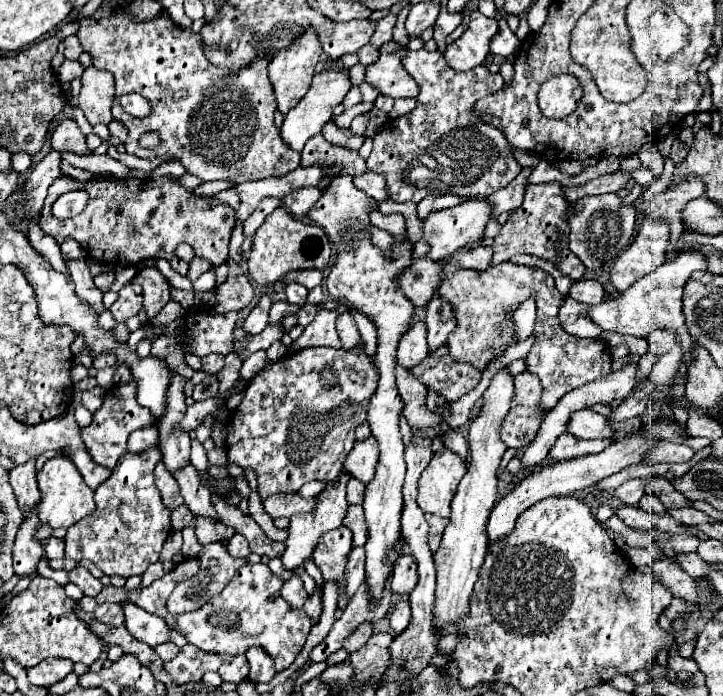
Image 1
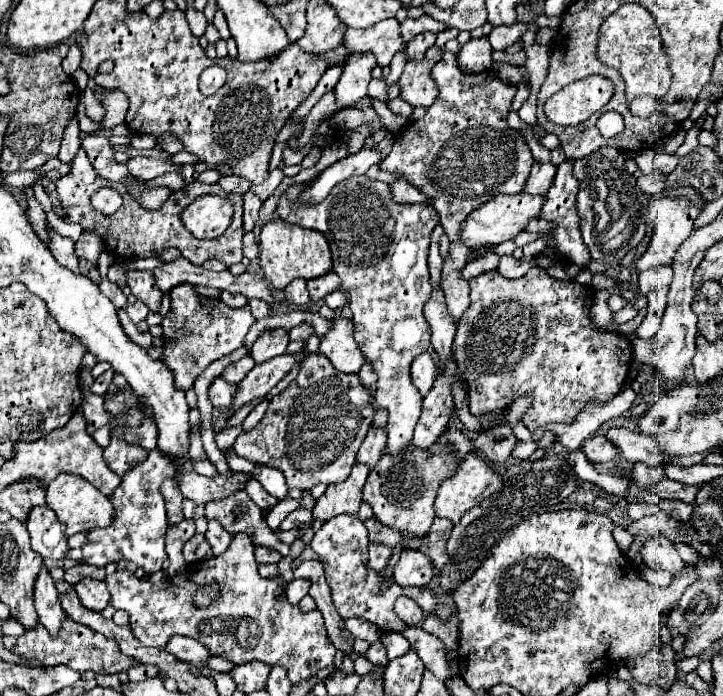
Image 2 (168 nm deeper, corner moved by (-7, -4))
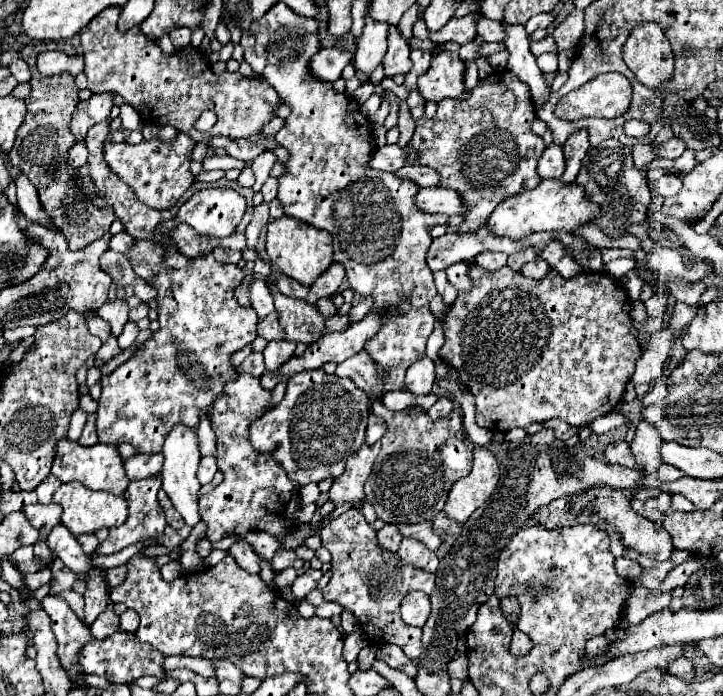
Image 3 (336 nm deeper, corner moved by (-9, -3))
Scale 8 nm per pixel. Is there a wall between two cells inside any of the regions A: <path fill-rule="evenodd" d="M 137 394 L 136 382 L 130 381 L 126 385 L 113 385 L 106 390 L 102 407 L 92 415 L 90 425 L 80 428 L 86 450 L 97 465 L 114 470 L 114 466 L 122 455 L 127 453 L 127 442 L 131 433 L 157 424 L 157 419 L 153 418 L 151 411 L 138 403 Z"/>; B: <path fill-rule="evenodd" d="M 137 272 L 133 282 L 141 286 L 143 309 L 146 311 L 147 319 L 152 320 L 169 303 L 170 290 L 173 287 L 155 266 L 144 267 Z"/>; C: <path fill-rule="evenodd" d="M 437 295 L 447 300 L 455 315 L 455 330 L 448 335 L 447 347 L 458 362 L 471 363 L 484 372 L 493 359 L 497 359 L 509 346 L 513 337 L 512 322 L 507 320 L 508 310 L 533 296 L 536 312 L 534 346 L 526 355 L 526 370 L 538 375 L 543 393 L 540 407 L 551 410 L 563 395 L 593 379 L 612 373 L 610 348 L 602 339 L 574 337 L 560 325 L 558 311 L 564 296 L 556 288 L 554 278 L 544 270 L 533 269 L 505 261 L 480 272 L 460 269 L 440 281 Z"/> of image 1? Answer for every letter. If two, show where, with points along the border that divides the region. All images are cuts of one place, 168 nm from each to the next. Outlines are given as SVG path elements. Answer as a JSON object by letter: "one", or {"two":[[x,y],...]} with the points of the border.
{"A":"one","B":"one","C":"one"}

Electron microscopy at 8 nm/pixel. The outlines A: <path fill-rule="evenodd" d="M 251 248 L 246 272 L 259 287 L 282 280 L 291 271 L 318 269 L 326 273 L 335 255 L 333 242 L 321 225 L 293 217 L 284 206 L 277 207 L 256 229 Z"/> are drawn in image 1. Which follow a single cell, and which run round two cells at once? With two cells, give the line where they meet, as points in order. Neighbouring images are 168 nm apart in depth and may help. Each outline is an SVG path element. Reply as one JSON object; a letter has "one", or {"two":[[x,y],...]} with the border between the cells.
{"A":"one"}

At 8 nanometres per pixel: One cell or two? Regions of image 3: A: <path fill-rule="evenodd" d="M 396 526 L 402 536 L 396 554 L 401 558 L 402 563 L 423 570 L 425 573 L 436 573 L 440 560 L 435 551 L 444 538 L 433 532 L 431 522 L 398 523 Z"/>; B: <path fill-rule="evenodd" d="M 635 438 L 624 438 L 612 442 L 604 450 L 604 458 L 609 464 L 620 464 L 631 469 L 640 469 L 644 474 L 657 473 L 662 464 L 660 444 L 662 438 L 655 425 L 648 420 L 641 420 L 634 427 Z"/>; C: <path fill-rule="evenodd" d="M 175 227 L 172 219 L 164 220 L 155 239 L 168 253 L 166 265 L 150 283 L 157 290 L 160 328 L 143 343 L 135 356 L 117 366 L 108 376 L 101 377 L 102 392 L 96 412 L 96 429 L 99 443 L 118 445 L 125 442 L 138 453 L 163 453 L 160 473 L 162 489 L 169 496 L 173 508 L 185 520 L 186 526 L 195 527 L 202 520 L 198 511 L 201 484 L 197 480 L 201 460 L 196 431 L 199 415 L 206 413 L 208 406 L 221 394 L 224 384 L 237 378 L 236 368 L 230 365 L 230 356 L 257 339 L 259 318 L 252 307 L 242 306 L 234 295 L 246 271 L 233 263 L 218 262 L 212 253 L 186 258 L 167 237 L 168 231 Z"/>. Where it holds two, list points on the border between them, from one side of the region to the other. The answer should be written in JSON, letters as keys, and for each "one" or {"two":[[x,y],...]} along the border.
{"A":{"two":[[402,537],[416,539],[434,551]]},"B":{"two":[[629,440],[633,462],[638,468]]},"C":{"two":[[195,429],[181,422],[175,423],[165,436],[159,450],[160,452]]}}

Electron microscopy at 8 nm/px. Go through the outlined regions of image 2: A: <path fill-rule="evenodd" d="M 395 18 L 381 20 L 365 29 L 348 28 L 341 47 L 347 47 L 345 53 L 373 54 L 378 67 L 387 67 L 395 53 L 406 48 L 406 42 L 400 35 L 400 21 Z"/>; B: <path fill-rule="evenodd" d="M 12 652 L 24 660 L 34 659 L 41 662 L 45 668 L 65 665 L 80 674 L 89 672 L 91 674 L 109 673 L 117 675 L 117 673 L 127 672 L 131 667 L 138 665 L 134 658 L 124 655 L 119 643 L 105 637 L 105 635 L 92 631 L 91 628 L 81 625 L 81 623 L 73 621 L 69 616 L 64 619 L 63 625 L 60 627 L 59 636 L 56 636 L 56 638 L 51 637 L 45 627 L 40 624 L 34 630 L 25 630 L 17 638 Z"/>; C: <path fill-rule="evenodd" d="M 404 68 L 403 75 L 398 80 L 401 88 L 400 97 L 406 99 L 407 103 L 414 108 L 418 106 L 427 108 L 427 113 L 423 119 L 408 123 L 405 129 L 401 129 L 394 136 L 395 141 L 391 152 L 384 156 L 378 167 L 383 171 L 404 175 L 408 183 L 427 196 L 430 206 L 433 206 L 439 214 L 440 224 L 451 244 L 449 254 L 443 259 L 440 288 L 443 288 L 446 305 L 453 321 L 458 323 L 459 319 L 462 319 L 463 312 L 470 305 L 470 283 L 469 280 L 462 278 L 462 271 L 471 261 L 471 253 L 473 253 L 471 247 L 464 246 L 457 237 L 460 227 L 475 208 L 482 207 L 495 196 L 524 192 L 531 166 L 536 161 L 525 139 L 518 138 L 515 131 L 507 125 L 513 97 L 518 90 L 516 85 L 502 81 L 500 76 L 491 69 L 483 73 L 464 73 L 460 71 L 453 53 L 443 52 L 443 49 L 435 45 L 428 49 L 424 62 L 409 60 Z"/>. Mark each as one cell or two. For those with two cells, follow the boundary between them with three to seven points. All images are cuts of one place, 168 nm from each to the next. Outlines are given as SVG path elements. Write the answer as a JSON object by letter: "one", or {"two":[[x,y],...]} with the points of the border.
{"A":"one","B":"one","C":{"two":[[444,52],[430,71],[431,78],[438,92],[427,108]]}}

